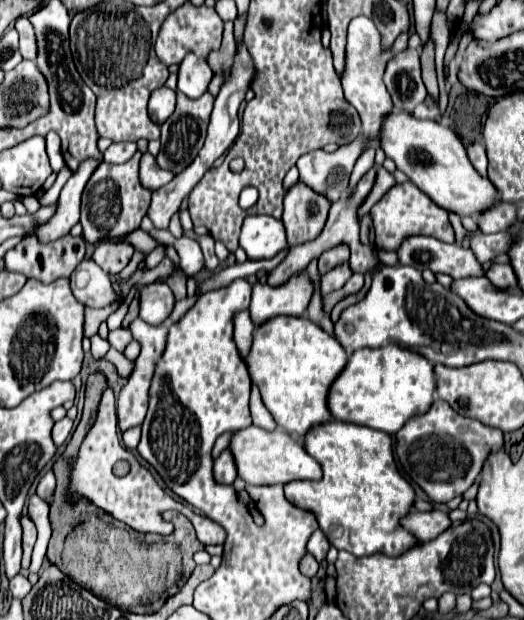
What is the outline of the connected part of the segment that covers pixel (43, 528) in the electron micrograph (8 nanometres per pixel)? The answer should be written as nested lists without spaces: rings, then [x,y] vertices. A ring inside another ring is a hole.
[[[32,495],[28,499],[28,517],[34,521],[38,533],[32,552],[29,572],[38,573],[38,569],[40,569],[40,565],[44,561],[44,555],[47,552],[50,533],[52,533],[50,531],[50,521],[48,521],[48,503],[40,501],[38,495]]]

